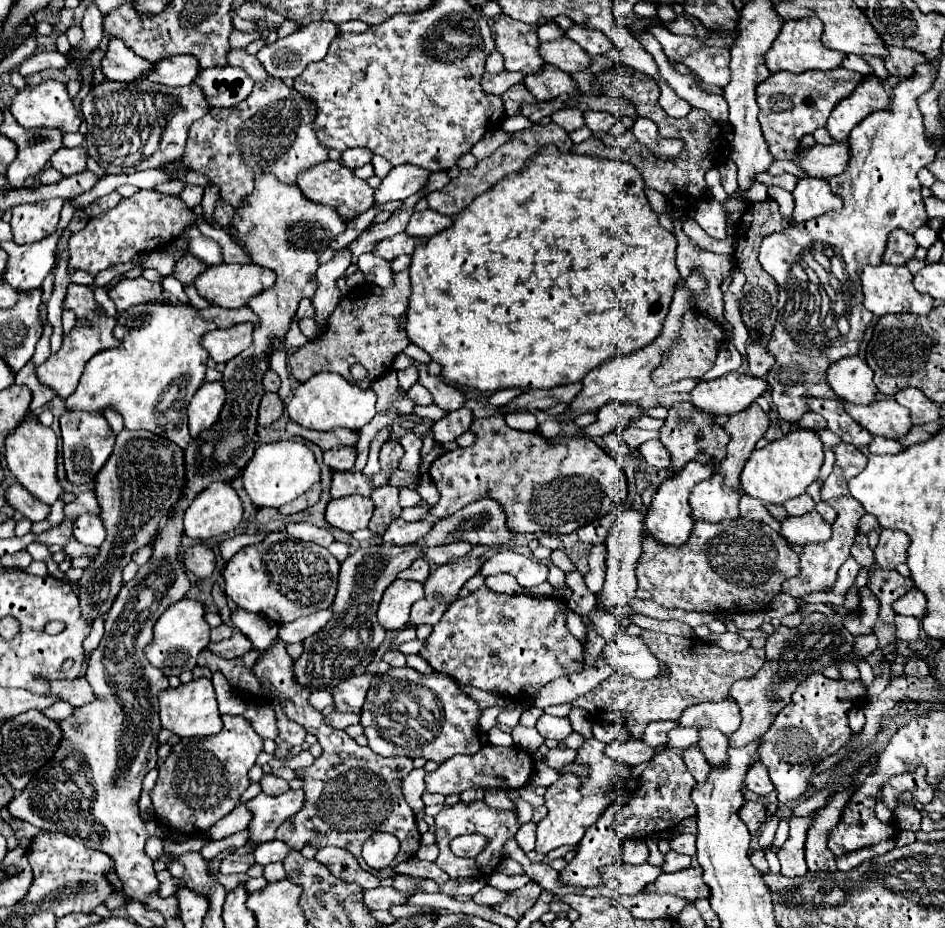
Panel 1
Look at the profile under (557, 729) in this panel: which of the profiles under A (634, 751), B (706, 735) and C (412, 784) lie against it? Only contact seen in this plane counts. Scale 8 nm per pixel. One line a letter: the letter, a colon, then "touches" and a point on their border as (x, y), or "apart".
A: apart
B: apart
C: apart

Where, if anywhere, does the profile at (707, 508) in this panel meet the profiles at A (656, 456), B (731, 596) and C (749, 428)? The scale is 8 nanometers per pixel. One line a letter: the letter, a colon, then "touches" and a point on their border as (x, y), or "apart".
A: apart
B: touches (718, 522)
C: touches (723, 483)

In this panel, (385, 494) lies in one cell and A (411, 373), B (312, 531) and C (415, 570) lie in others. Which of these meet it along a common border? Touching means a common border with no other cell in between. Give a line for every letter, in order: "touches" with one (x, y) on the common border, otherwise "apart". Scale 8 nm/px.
A: apart
B: apart
C: apart

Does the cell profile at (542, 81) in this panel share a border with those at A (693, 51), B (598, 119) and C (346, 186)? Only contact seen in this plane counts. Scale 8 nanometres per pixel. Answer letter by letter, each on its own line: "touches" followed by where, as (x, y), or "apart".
A: apart
B: apart
C: apart

